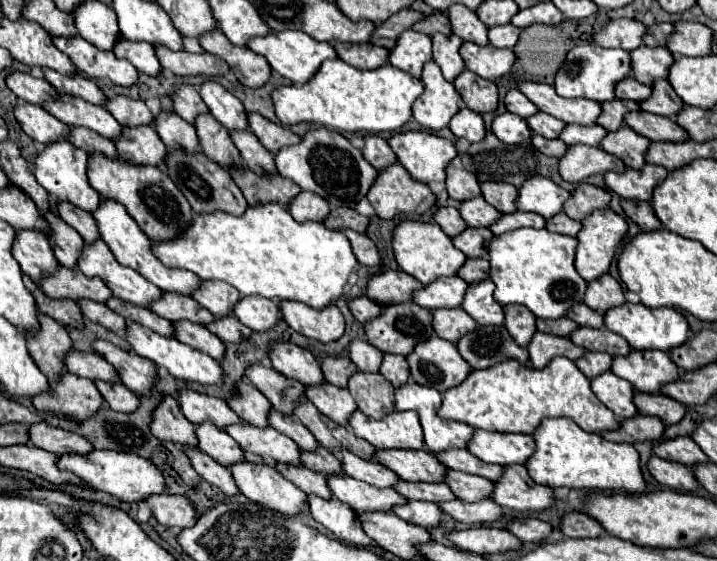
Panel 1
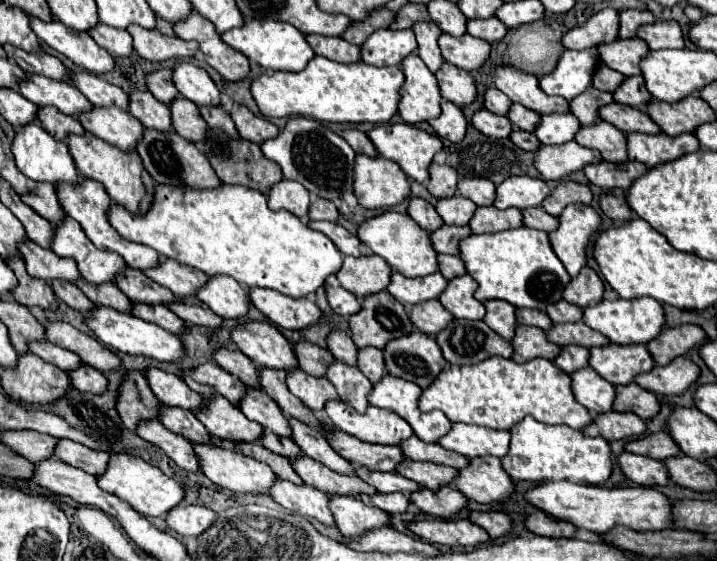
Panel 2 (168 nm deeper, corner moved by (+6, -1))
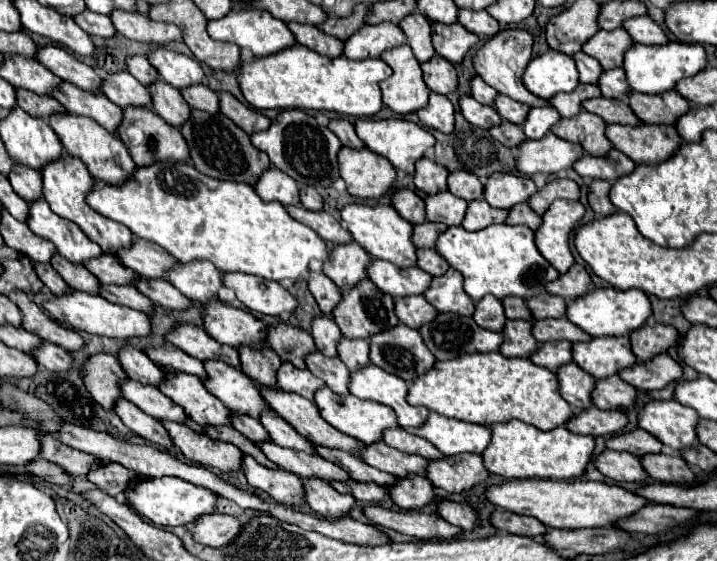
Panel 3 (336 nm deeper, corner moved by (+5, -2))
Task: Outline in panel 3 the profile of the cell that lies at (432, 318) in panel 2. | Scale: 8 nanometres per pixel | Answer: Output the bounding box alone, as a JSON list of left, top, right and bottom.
[394,296,436,328]

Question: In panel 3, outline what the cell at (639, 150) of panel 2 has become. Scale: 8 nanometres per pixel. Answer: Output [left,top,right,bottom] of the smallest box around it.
[606,124,682,164]

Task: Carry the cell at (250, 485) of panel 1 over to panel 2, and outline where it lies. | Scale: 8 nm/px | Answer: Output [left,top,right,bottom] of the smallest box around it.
[193,445,277,493]

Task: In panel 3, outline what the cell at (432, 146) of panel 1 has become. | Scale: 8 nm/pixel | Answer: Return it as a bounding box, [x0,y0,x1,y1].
[354,118,434,174]

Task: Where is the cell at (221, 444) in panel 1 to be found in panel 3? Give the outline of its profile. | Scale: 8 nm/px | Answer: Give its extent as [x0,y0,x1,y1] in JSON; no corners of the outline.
[120,378,186,422]

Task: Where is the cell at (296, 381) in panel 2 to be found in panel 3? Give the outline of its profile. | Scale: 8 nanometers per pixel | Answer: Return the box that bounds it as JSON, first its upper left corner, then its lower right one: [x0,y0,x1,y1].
[276,362,322,400]

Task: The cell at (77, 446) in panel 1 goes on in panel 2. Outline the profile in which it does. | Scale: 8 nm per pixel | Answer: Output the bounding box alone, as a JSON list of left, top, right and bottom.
[53,439,109,475]

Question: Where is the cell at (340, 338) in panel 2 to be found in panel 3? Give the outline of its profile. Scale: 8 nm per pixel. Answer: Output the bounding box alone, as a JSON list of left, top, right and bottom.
[310,316,342,356]

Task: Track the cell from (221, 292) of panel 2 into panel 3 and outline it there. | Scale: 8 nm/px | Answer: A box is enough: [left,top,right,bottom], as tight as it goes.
[166,260,222,302]

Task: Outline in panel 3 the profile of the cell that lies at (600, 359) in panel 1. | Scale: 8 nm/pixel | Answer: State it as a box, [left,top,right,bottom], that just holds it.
[528,340,572,370]

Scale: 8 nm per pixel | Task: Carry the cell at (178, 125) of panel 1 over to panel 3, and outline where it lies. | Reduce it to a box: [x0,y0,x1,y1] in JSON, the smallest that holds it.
[102,70,150,106]

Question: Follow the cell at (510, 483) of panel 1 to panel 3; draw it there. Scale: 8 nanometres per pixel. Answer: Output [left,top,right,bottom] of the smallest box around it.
[426,454,488,492]

